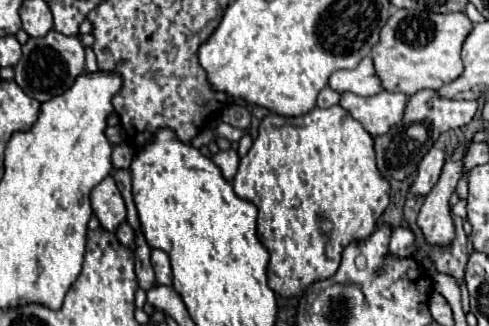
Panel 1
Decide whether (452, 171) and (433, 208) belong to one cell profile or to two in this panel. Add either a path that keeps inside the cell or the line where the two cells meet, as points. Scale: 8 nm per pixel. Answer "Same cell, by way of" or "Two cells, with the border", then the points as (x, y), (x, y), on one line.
Same cell, by way of (440, 189)

